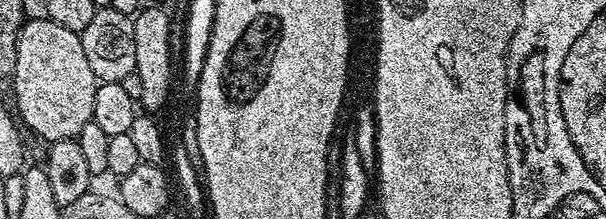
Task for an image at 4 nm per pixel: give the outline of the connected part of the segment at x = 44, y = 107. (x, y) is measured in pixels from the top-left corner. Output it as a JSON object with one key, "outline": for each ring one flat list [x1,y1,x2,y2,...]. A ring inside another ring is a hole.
{"outline":[[38,19,31,24,24,39,24,49,18,60,16,80,24,112,29,115,31,121,38,124,40,129,49,133,51,138,65,138,67,135,77,134,82,126,90,121,92,99,96,99,100,82,98,76,92,71,92,63,88,63,88,55,84,55,81,36,68,31,68,27,60,27,60,23,52,19,46,21]]}

